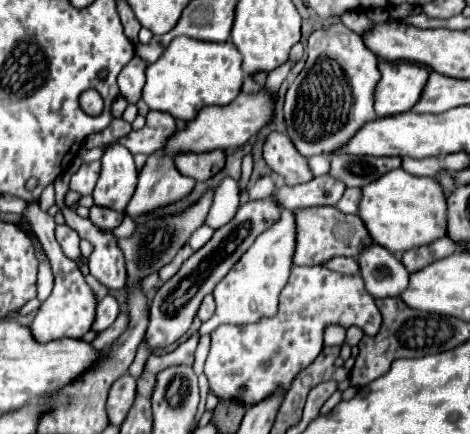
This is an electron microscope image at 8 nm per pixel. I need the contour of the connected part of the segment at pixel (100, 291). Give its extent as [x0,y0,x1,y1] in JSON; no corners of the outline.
[85,275,109,303]

